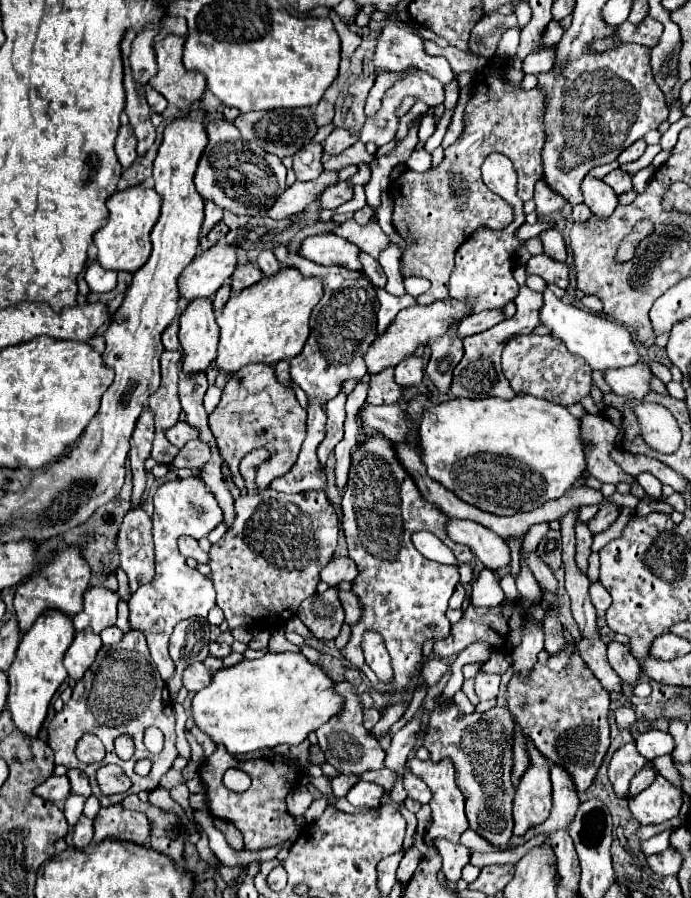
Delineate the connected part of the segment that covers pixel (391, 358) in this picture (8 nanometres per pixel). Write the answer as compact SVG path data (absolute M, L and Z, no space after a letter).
M455 299L449 301L437 301L431 305L413 305L407 309L401 309L397 317L391 321L387 331L383 335L377 335L367 353L363 355L363 361L367 365L369 375L377 375L387 367L395 367L401 359L415 353L417 345L427 345L427 341L435 335L443 335L449 325L459 323L465 315L469 315L469 307L465 303L457 303Z

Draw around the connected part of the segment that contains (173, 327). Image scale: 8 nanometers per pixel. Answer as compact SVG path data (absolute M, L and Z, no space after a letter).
M177 319L163 331L163 335L161 335L161 339L163 339L163 345L165 345L165 349L175 349L175 351L179 351L179 339L177 339L177 331L179 331L179 323L177 323Z

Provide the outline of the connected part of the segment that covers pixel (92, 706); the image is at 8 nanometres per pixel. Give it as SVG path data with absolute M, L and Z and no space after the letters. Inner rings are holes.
M129 631L129 633L123 635L121 643L117 643L117 645L103 645L103 647L99 649L97 659L93 661L93 665L89 667L89 671L83 675L83 679L79 679L79 681L75 683L73 695L71 695L71 699L63 705L63 711L55 713L55 717L49 721L47 737L49 737L47 743L49 743L49 747L51 747L53 753L55 753L55 765L65 765L67 769L71 769L71 767L81 769L81 771L87 775L89 785L91 785L91 791L93 791L93 795L99 799L101 807L105 807L105 805L109 807L109 803L121 803L125 795L133 795L133 793L139 793L139 791L153 791L153 789L159 785L161 775L165 775L165 773L171 769L171 765L173 765L173 761L175 761L175 757L177 757L177 749L175 749L175 717L173 717L173 709L171 709L169 691L167 691L167 687L165 687L165 681L163 681L161 675L157 673L153 661L149 659L149 647L147 647L145 635L143 635L141 631ZM147 727L159 727L159 729L163 731L163 735L165 735L165 747L163 747L163 751L161 751L159 755L151 755L151 753L145 749L145 745L143 745L143 733L145 733ZM85 733L93 733L93 735L97 735L97 737L103 741L107 755L105 755L105 759L103 759L101 763L85 765L85 763L81 763L81 761L73 755L73 749L75 749L77 741L79 741ZM123 733L127 733L127 735L135 741L135 745L137 745L137 759L145 759L145 757L147 757L147 759L153 761L153 771L151 771L147 777L135 775L135 773L133 773L133 765L131 765L131 767L125 767L125 761L121 761L121 759L115 755L113 741L115 741L119 735L123 735ZM109 763L115 763L115 765L123 765L123 767L125 767L123 771L125 771L125 775L127 775L127 777L131 779L131 783L133 783L133 787L131 787L127 793L109 795L109 797L101 795L99 785L97 785L97 781L95 781L95 771L97 771L99 767L103 767L103 765L109 765Z

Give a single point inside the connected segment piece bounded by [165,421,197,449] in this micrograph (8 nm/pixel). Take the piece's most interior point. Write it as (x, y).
(178, 435)

